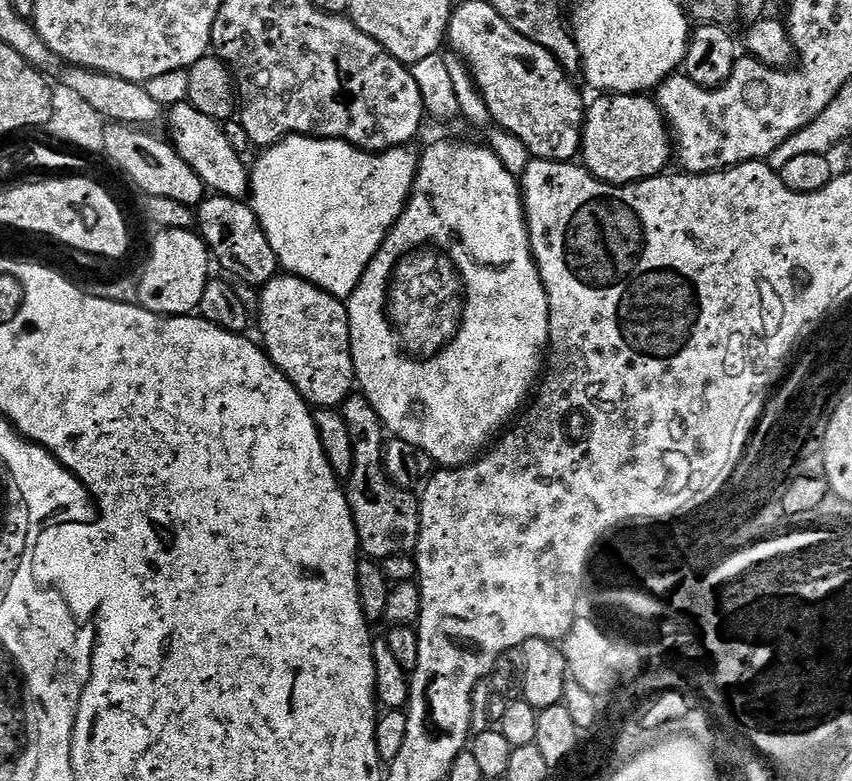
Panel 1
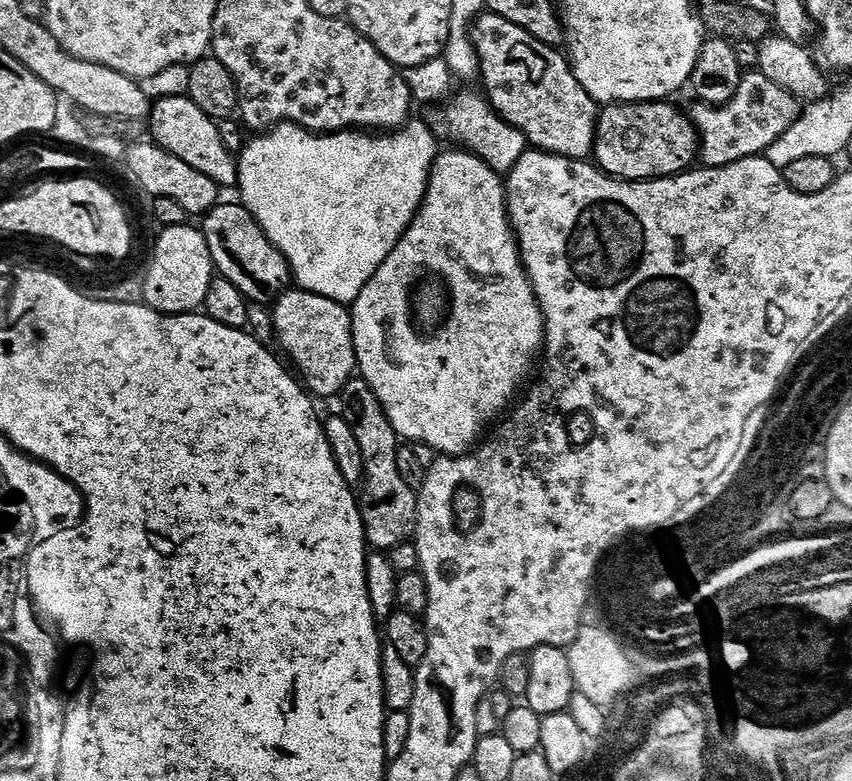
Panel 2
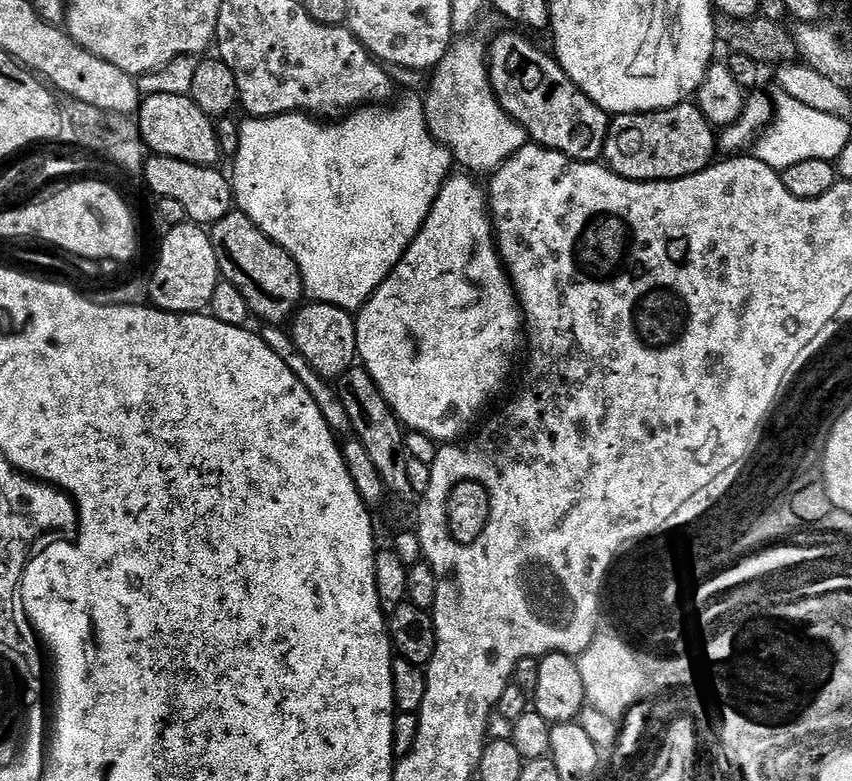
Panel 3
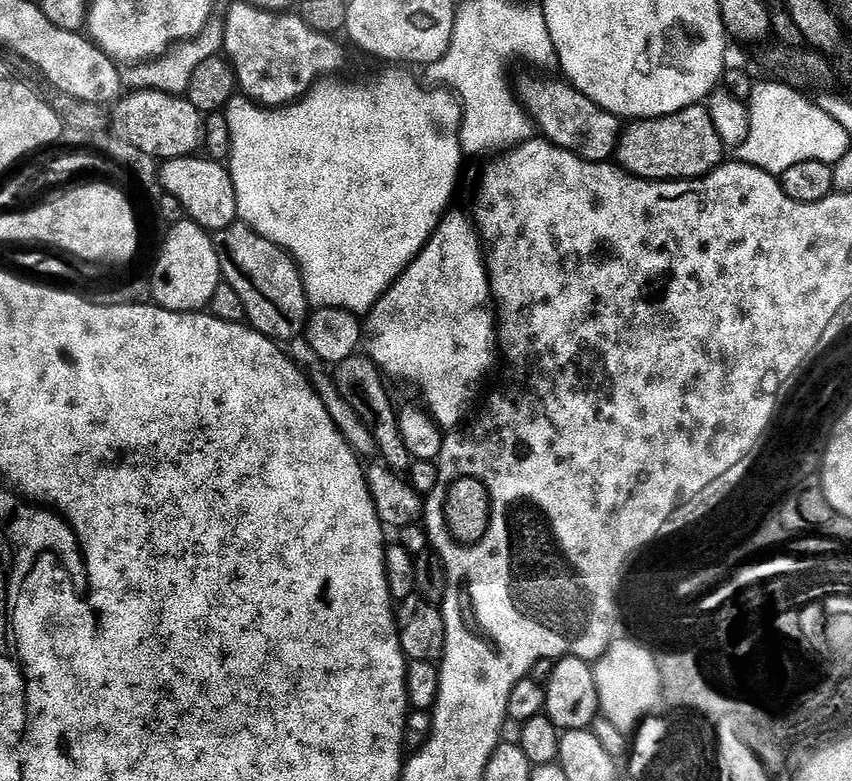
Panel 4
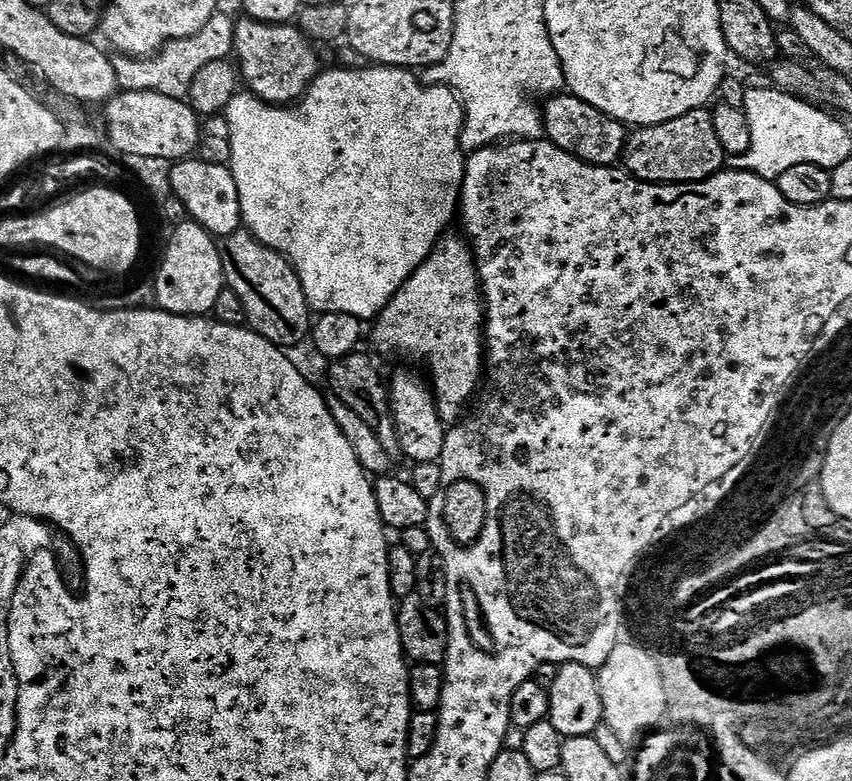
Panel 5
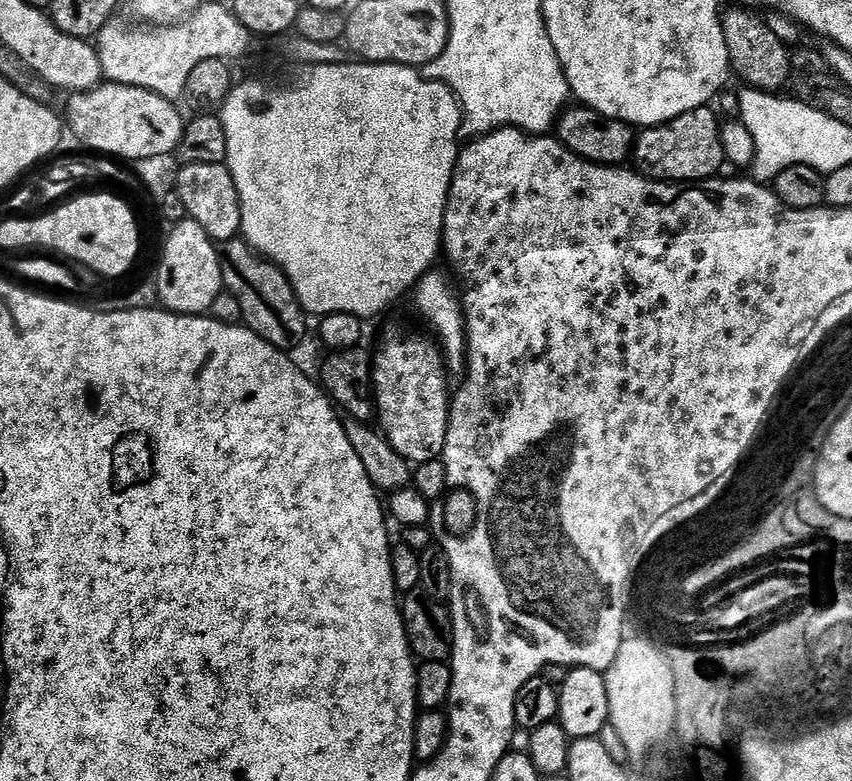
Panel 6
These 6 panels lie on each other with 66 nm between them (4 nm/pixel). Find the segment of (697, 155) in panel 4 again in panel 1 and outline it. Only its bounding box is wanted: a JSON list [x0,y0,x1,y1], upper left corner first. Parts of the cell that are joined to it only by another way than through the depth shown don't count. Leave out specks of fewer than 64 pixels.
[580,92,674,184]

